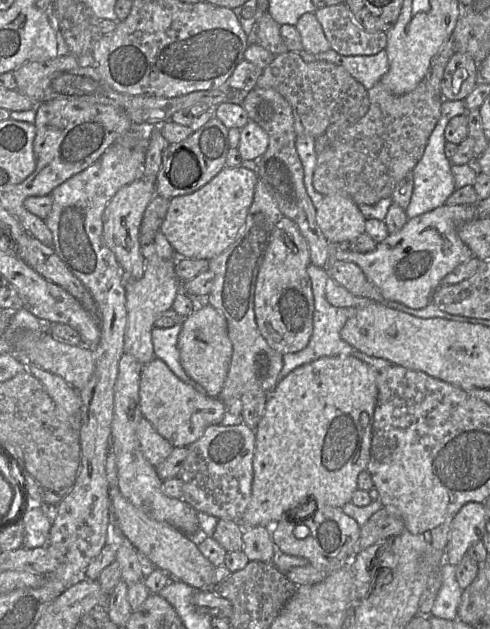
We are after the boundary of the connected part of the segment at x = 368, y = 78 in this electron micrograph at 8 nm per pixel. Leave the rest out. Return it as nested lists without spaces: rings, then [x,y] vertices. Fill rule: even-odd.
[[[330,49],[326,52],[312,54],[300,52],[301,58],[306,62],[330,62],[342,66],[346,71],[367,90],[380,81],[389,70],[386,49],[375,55],[345,56]]]

